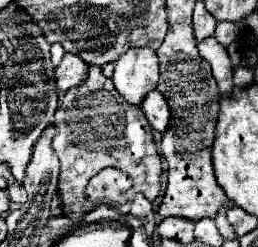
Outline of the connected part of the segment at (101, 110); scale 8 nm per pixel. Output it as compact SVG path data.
M91 65L87 81L67 91L59 105L59 111L55 113L53 125L57 129L53 149L57 151L61 161L59 197L63 201L63 215L81 219L87 213L87 181L105 167L117 167L133 177L135 193L143 193L151 203L159 197L163 165L153 141L153 129L143 111L135 105L129 105L119 95L113 81L107 79L99 67Z

